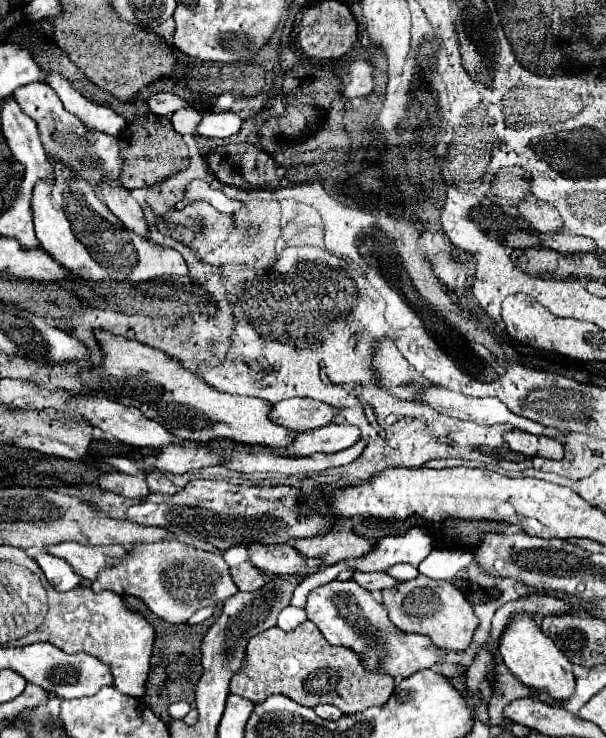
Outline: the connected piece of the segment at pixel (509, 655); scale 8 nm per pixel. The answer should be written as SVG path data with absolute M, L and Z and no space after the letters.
M517 615L507 631L501 637L499 643L499 653L509 667L509 671L527 687L531 687L535 693L547 695L553 703L567 701L575 693L575 675L573 675L573 665L565 655L557 649L557 645L543 635L543 631L537 627L537 623L527 617L527 615Z

